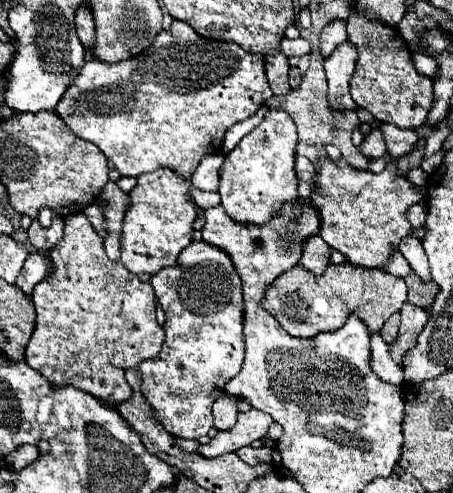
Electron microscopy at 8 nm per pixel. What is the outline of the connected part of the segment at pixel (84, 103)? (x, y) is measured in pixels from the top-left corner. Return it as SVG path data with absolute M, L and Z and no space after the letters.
M175 19L173 25L161 31L153 45L137 57L113 65L87 59L55 107L55 113L73 135L97 145L121 175L139 177L169 167L181 173L183 179L189 179L205 155L221 153L225 131L251 117L271 97L273 91L265 77L263 55L247 53L237 43L205 39L183 21Z

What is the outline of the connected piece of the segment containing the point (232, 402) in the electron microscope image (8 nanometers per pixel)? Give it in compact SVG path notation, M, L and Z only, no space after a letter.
M223 393L215 405L213 405L213 417L215 417L215 429L217 431L227 431L235 425L237 421L237 399L229 393Z

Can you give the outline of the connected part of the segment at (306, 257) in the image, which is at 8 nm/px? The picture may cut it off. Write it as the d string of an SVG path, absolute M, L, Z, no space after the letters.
M319 235L309 237L303 247L301 265L313 275L323 275L325 269L329 267L329 259L331 259L331 247Z

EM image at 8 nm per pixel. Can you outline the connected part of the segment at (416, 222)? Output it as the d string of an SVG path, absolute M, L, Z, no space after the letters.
M423 203L413 205L413 207L409 209L409 221L411 221L411 225L413 225L413 227L423 227L425 215L427 215L427 209L425 209Z

